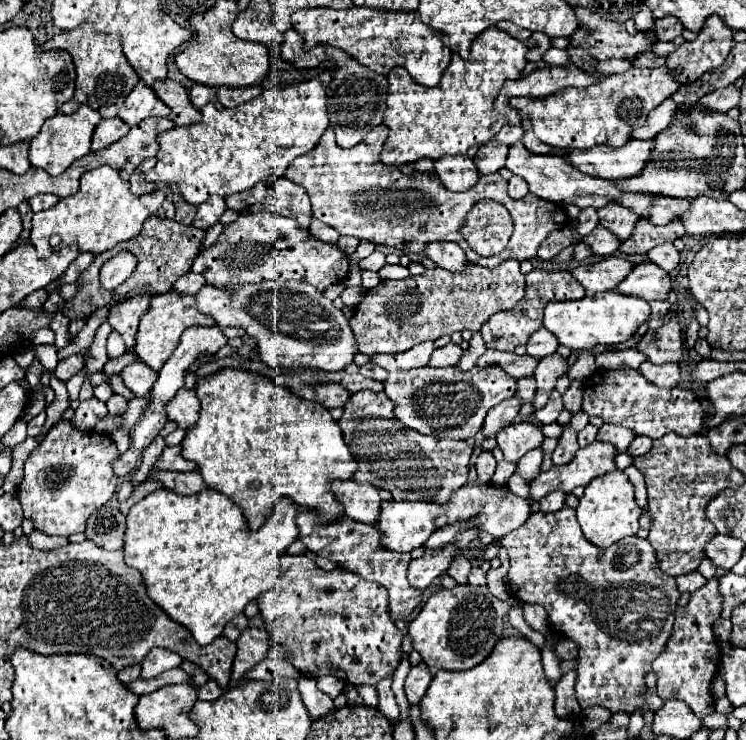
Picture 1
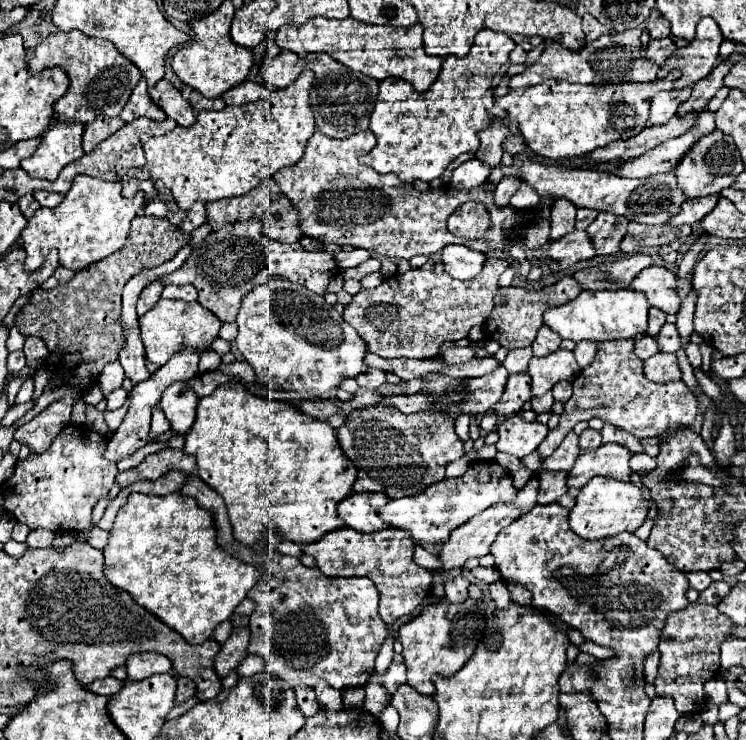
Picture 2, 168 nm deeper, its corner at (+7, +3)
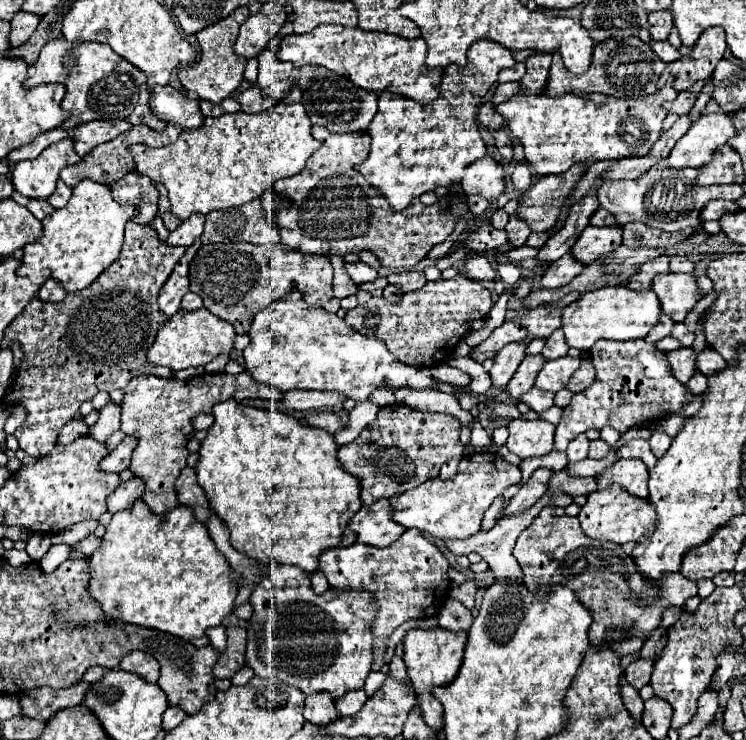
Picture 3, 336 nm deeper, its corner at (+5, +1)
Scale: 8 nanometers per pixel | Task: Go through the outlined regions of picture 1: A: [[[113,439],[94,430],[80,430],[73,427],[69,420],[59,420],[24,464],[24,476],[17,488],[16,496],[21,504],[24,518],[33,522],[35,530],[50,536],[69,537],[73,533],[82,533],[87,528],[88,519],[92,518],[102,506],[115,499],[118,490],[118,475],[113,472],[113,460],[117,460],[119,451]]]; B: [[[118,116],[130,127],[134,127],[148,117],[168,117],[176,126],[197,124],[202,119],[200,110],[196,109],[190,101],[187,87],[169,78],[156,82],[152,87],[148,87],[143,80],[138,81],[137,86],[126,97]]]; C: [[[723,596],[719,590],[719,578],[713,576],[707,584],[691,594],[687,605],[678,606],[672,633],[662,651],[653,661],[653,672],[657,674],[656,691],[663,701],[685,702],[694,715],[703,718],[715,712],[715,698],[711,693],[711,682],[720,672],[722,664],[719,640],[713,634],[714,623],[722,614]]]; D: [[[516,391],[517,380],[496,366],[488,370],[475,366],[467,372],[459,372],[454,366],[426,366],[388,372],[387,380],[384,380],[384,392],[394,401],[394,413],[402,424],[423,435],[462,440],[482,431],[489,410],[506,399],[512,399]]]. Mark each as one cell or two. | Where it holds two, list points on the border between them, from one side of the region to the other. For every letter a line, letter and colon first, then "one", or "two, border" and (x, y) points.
A: one
B: two, border (152, 87), (152, 91), (169, 108), (168, 116)
C: one
D: one

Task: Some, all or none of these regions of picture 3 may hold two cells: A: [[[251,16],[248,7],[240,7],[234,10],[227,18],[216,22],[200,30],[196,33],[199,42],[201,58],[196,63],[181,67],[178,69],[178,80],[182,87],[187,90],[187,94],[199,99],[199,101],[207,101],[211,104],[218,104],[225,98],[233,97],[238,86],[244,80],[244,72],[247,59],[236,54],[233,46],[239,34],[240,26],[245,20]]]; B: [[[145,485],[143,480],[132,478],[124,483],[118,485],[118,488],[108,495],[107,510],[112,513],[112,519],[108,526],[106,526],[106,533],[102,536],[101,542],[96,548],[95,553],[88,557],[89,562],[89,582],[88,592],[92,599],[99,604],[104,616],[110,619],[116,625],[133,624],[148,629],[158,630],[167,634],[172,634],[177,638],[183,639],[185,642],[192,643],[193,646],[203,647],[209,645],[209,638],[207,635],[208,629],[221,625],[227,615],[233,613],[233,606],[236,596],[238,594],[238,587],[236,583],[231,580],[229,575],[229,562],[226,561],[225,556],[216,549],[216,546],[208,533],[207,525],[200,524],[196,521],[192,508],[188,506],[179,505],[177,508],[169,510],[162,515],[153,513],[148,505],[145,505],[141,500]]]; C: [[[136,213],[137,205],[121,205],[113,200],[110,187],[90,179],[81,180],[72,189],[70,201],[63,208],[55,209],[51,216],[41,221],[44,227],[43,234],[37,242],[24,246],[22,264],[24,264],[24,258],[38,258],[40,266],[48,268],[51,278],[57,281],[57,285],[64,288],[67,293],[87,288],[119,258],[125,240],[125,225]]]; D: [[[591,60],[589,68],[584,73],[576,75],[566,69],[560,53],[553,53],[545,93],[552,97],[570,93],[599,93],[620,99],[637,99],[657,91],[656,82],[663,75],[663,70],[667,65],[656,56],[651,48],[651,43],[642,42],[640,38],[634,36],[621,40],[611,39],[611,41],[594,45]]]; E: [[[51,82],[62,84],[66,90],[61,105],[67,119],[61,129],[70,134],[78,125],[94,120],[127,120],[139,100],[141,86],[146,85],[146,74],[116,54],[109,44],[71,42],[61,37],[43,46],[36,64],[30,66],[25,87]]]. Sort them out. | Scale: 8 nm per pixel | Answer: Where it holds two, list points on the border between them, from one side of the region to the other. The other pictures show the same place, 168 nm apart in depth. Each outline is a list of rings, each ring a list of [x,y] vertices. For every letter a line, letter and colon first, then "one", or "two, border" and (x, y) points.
A: one
B: two, border (140, 499), (130, 508), (121, 509), (113, 515)
C: one
D: one
E: one

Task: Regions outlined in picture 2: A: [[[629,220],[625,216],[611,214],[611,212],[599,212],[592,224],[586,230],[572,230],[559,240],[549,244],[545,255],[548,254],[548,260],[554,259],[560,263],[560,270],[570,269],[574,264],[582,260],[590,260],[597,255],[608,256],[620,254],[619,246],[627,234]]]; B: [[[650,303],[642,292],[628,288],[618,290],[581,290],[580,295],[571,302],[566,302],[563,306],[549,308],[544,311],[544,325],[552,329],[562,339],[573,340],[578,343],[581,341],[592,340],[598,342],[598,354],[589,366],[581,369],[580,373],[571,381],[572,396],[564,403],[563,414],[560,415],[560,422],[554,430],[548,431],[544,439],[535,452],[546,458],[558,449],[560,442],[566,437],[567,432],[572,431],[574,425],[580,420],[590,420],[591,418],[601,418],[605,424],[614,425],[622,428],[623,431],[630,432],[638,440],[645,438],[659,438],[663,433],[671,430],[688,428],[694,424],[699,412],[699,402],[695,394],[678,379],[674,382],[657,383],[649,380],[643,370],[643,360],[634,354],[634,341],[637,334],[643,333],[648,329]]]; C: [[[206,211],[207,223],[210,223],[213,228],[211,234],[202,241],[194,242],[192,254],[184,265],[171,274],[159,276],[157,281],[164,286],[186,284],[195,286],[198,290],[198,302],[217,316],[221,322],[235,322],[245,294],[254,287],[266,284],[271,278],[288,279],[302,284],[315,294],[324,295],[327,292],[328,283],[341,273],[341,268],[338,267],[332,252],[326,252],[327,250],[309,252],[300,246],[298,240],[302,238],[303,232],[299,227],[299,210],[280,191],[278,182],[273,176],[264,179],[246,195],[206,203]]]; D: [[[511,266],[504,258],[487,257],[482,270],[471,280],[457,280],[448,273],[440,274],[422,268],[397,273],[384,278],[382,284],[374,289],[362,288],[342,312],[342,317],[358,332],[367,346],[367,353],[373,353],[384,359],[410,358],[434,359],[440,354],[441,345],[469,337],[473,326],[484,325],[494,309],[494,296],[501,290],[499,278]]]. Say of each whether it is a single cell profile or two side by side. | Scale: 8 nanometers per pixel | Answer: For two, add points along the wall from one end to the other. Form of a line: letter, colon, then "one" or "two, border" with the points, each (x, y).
A: two, border (585, 230), (591, 242), (597, 254)
B: two, border (632, 339), (608, 339), (598, 342)
C: two, border (213, 230), (224, 223), (259, 218), (262, 230), (271, 238), (287, 243), (297, 242)
D: one

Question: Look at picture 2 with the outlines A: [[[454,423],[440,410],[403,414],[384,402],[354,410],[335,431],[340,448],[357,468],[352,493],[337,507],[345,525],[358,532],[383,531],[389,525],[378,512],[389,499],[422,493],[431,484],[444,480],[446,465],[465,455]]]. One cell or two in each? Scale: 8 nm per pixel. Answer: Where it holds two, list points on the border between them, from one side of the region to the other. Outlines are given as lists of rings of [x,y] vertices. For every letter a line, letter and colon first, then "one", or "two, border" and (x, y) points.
A: two, border (353, 491), (381, 491), (388, 499)

